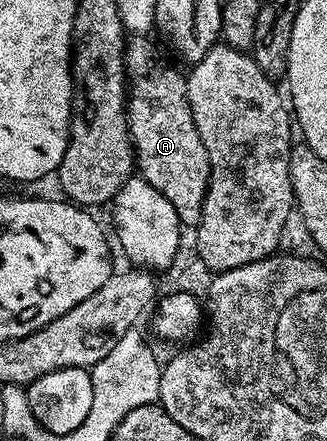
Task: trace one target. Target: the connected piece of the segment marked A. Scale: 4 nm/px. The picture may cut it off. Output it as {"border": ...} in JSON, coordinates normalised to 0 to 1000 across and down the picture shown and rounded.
{"border":[[[450,82],[391,84],[376,118],[376,143],[388,147],[388,288],[401,302],[401,322],[413,331],[413,374],[443,410],[468,417],[468,426],[480,426],[480,435],[492,435],[492,444],[505,444],[505,454],[529,463],[550,506],[563,515],[593,517],[615,499],[615,472],[645,397],[639,345],[627,345],[627,327],[615,327],[615,308],[602,299],[602,281],[578,245],[563,161],[520,150],[486,125],[483,109],[462,91]]]}

